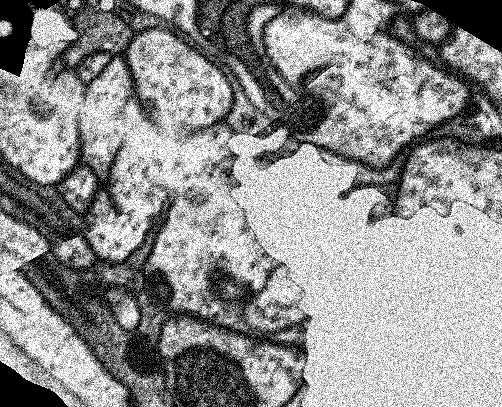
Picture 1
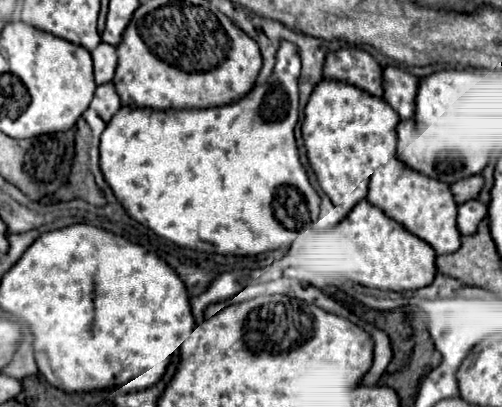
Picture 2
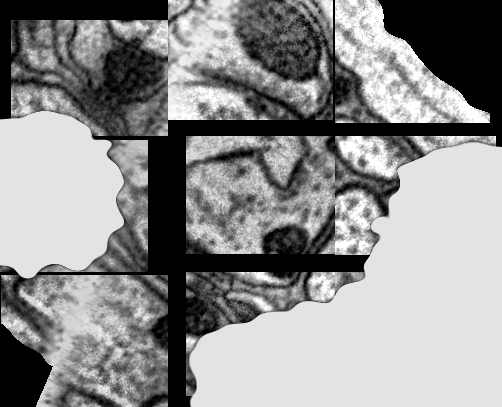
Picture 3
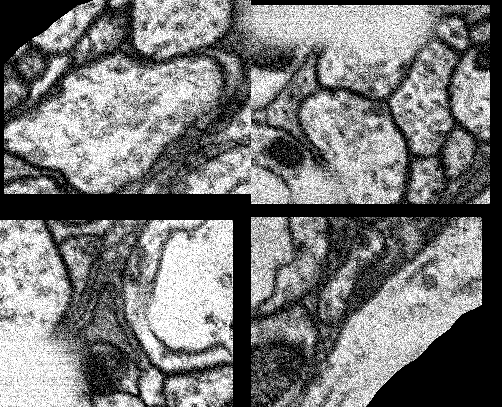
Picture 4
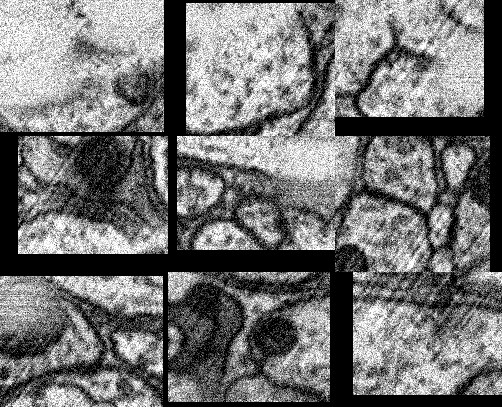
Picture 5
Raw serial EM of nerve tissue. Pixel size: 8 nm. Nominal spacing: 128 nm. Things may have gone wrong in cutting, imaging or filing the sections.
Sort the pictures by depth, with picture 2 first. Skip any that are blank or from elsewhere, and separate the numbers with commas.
2, 1, 3, 5, 4

